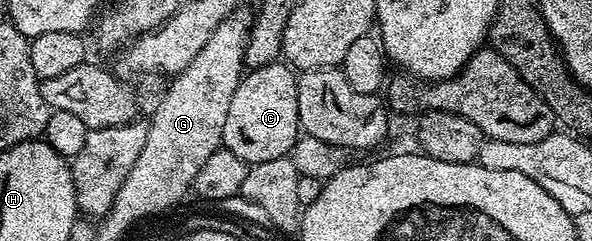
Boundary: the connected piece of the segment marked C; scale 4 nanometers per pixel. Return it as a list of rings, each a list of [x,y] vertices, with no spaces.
[[[285,62],[246,71],[235,90],[235,98],[231,98],[231,110],[227,110],[227,123],[223,125],[221,139],[224,151],[235,154],[249,166],[289,156],[302,131],[297,78],[298,73]]]

